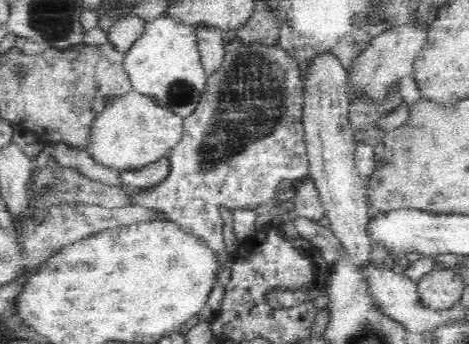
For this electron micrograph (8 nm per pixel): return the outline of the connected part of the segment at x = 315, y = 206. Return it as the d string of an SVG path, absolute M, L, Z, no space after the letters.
M307 177L296 189L294 209L290 212L291 219L297 216L307 217L313 225L324 225L326 211L318 193L314 179Z

